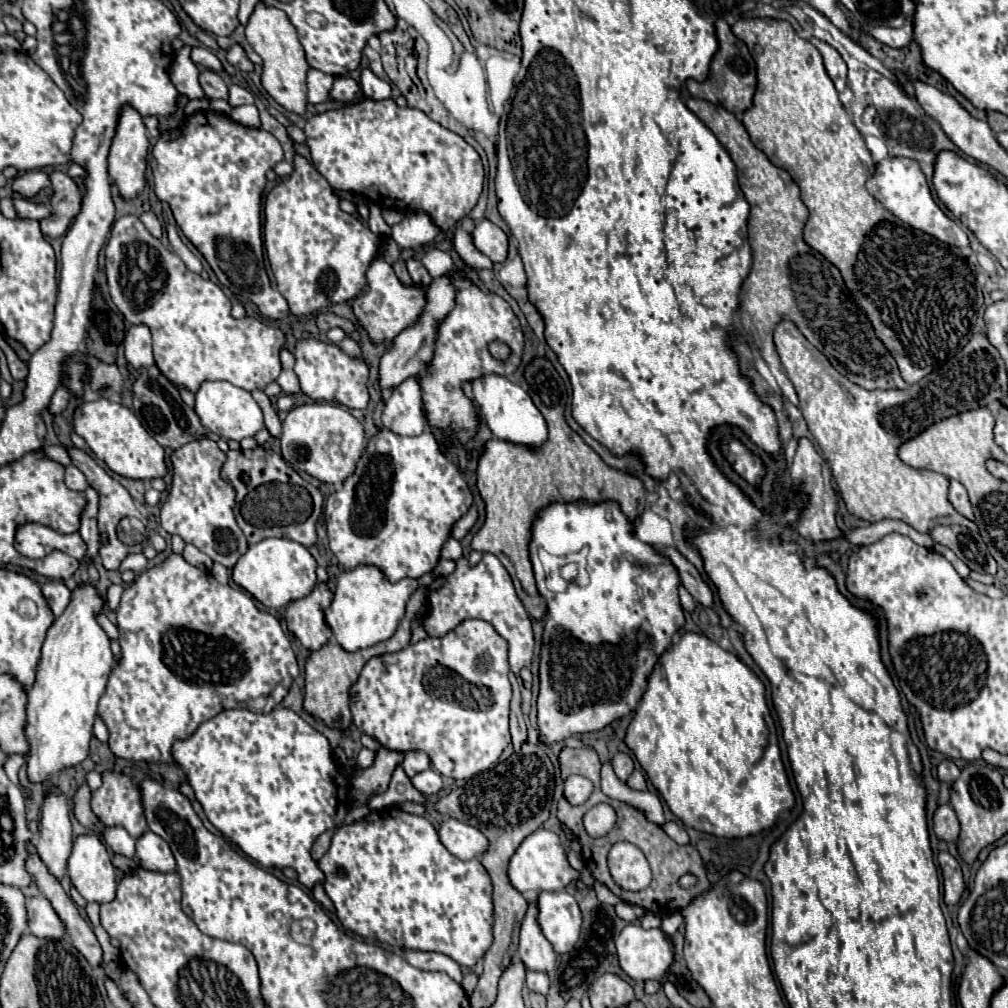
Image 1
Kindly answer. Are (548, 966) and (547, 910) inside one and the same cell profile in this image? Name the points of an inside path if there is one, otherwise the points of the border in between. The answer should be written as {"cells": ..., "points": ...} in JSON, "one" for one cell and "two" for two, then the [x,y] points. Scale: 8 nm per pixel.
{"cells":"two","points":[[534,896],[537,907],[536,919],[540,926],[540,931],[552,944],[558,957]]}

